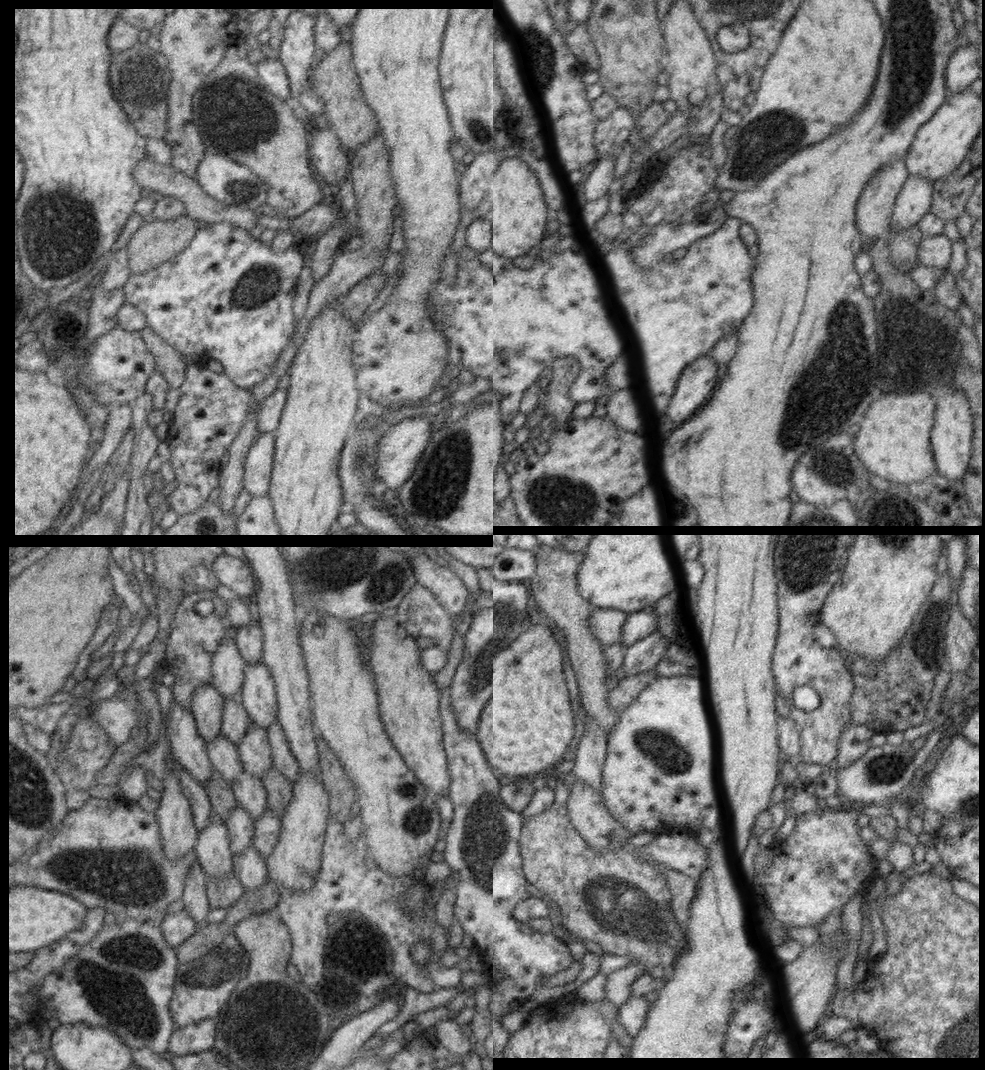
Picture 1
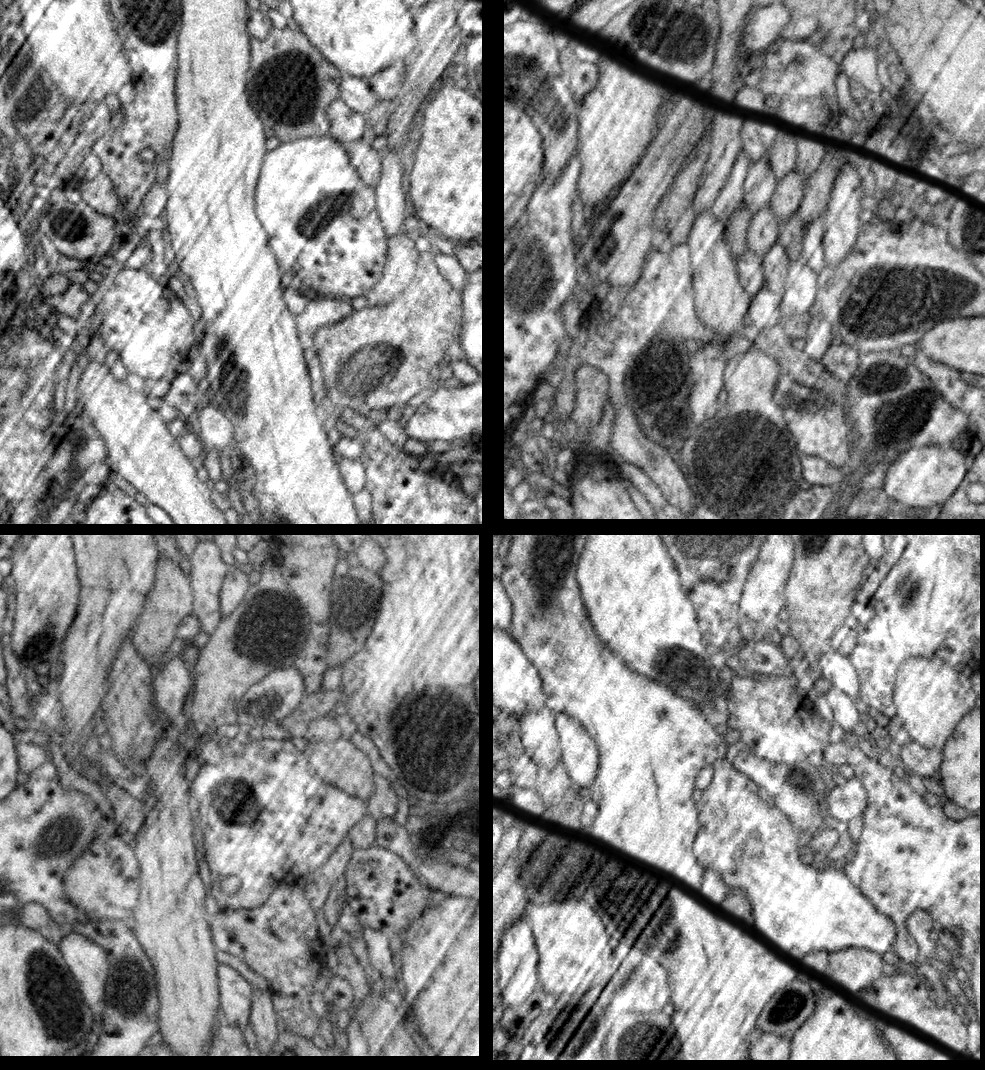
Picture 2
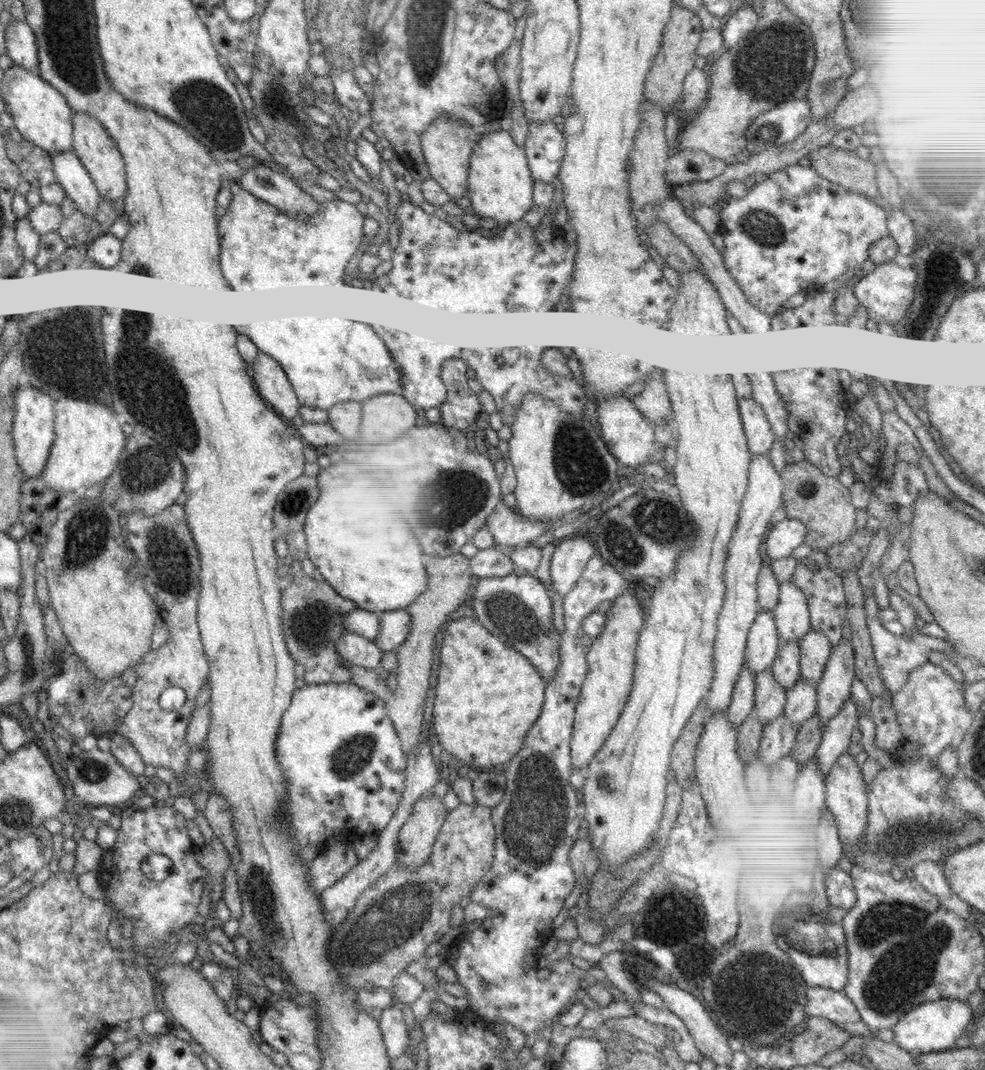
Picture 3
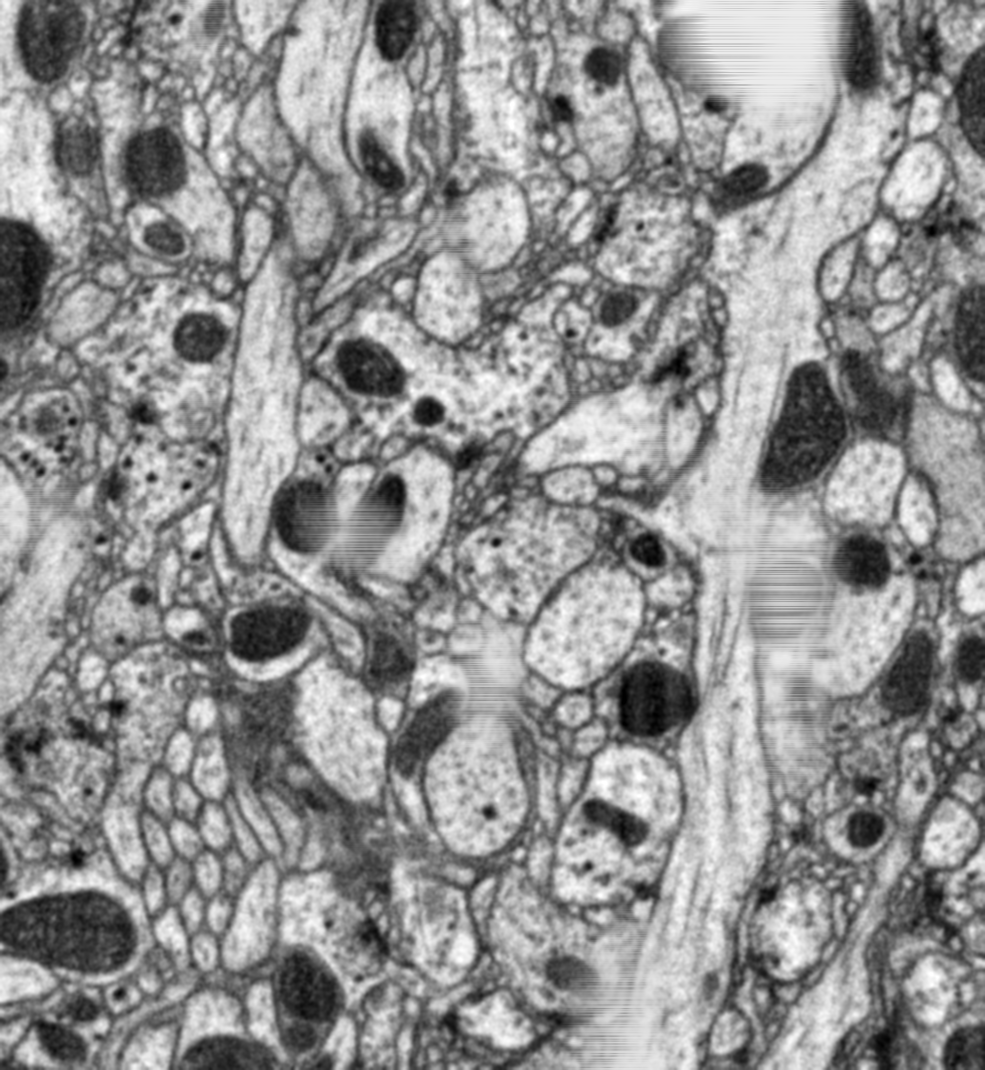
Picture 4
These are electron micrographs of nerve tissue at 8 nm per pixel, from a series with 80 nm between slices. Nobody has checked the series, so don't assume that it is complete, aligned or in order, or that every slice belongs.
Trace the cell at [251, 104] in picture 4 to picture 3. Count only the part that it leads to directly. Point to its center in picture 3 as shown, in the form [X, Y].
[664, 84]

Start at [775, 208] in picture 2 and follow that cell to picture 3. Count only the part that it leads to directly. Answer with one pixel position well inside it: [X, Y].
[801, 703]

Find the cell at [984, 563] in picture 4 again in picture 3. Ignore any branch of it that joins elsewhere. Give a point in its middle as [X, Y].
[0, 557]

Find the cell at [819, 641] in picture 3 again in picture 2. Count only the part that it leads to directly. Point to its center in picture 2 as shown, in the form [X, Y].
[810, 154]

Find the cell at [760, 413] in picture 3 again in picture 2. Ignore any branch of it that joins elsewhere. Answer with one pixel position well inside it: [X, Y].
[235, 995]

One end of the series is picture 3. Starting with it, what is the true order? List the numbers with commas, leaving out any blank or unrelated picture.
3, 1, 2, 4

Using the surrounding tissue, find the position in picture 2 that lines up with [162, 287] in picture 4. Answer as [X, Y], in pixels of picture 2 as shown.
[267, 748]

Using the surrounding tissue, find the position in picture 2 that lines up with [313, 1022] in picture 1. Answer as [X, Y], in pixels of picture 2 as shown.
[699, 454]

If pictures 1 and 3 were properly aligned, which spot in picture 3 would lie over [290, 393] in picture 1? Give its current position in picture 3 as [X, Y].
[727, 327]

